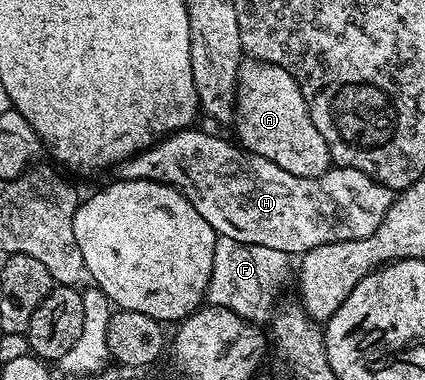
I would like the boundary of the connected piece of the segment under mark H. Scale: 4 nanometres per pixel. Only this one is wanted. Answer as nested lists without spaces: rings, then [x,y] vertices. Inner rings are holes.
[[[194,131],[175,132],[143,152],[121,160],[114,165],[113,175],[120,180],[151,180],[168,184],[186,195],[188,202],[196,206],[196,214],[200,214],[200,218],[204,218],[204,222],[208,222],[208,226],[212,226],[219,236],[234,238],[240,243],[268,246],[289,254],[301,254],[330,242],[368,238],[378,229],[396,198],[391,189],[377,184],[371,176],[360,170],[334,166],[323,176],[300,178],[296,174],[288,174],[288,170],[280,170],[280,166],[276,166],[276,162],[268,162],[268,158],[247,152],[237,143],[229,144],[218,136]]]

